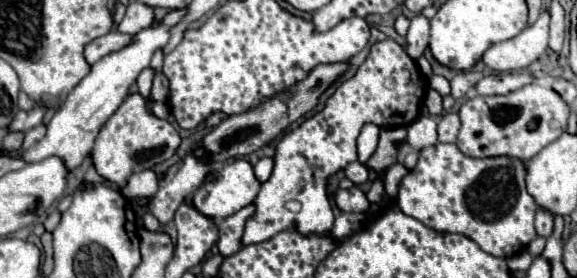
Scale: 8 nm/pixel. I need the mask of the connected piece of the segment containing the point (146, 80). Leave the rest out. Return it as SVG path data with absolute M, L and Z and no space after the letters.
M146 68L140 76L138 76L138 90L140 90L140 94L148 100L150 98L150 90L152 90L152 78L154 78L154 70L152 68Z

